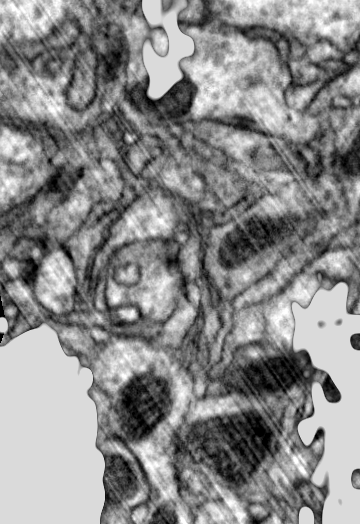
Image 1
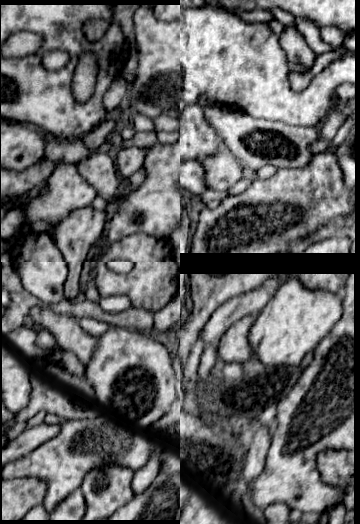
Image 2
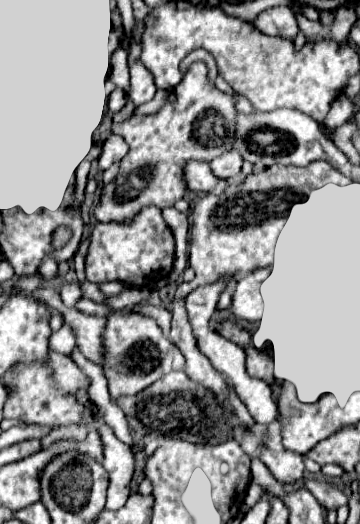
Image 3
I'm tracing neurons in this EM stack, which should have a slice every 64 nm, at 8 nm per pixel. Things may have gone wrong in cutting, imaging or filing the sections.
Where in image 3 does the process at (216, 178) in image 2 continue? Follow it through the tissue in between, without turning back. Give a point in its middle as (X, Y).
(228, 166)

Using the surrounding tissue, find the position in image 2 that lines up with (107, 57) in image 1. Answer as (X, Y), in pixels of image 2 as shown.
(108, 52)

